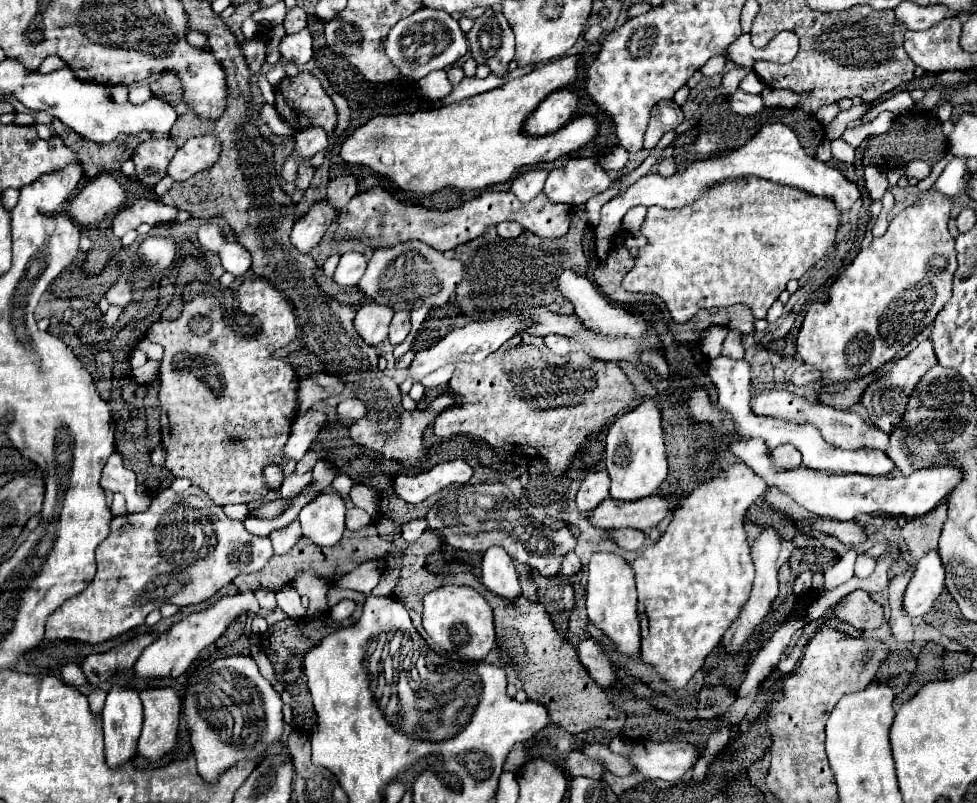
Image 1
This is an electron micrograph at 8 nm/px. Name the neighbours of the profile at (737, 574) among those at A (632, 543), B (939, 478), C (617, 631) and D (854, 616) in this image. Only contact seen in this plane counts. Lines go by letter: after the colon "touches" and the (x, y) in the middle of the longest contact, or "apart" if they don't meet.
A: touches (643, 547)
B: touches (754, 472)
C: touches (636, 606)
D: apart

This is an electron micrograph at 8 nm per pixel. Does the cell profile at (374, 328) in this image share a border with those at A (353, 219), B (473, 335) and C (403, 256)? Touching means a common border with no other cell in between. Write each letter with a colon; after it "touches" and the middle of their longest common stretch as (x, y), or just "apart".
A: apart
B: apart
C: touches (385, 304)

